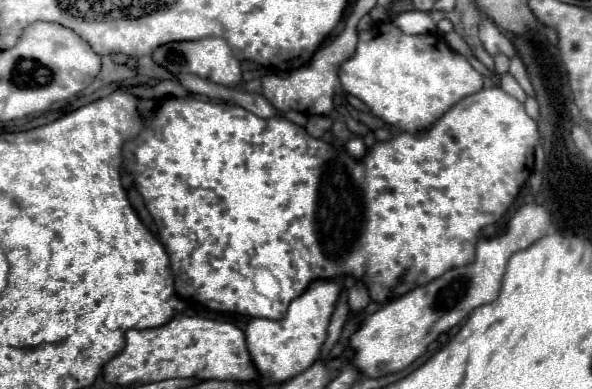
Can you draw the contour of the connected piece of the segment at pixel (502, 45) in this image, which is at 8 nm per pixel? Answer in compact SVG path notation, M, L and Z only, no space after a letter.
M484 19L484 21L480 23L480 41L482 41L484 49L486 49L492 57L496 57L496 55L506 55L506 57L512 59L512 57L516 55L516 49L514 49L514 45L510 43L510 39L504 37L504 35L498 31L498 27L494 25L494 21L490 21L490 19Z

